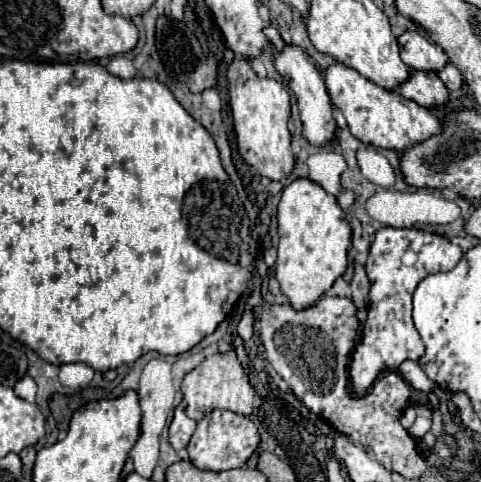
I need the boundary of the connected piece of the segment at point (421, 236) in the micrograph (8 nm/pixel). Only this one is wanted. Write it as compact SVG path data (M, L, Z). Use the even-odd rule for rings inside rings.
M381 227L375 233L365 265L367 277L371 281L371 303L359 345L355 345L355 353L351 353L349 357L349 381L353 395L363 397L381 373L395 371L403 361L419 361L419 357L425 353L425 345L411 319L413 291L427 275L453 269L459 263L461 255L461 247L451 245L443 235L437 233L391 227ZM405 253L415 253L413 261L405 261Z

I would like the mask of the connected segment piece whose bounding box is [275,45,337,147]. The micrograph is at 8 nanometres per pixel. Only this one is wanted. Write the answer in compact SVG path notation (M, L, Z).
M287 45L279 55L275 55L275 67L297 97L297 107L299 107L299 115L301 115L301 123L303 123L303 137L311 145L321 145L321 147L329 145L337 135L337 123L335 123L333 105L327 95L319 69L307 59L307 53L295 45Z

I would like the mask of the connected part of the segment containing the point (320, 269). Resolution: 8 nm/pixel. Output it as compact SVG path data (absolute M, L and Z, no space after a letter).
M295 179L283 189L277 205L277 225L279 255L275 263L275 277L281 285L281 291L289 297L289 303L295 309L305 309L313 305L339 275L345 273L351 227L335 195L327 193L311 179Z

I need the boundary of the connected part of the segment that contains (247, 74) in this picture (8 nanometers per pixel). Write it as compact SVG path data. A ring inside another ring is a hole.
M233 59L227 69L229 81L229 105L233 113L233 127L237 135L239 155L247 165L251 165L259 175L279 181L287 177L295 167L295 157L291 151L291 133L287 129L289 121L289 93L275 79L261 79L251 69L249 61Z

